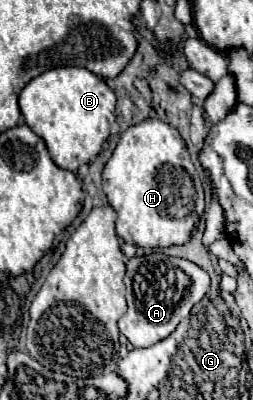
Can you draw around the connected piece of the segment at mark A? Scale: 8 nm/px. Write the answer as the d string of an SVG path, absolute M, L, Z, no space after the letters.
M153 252L127 260L125 288L129 308L119 320L119 330L135 348L147 348L167 338L177 328L177 324L189 316L191 308L209 290L209 274L189 260Z

